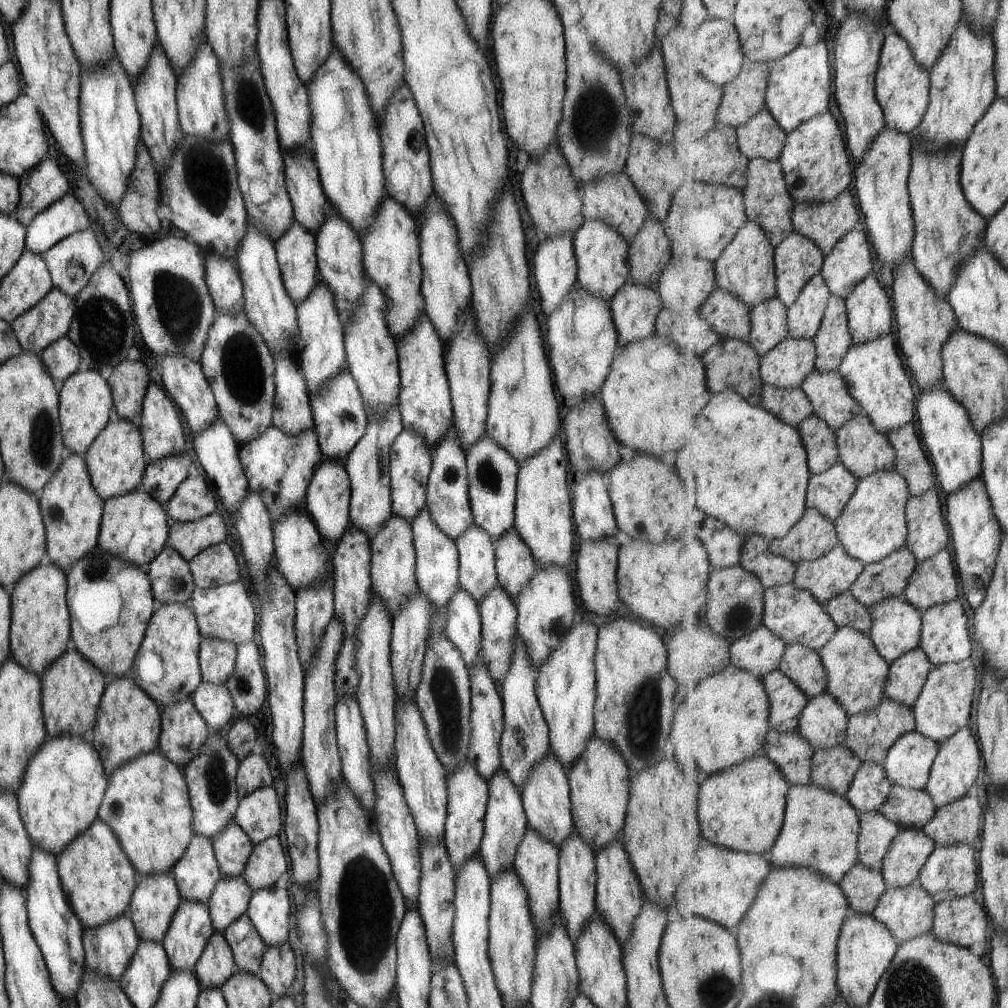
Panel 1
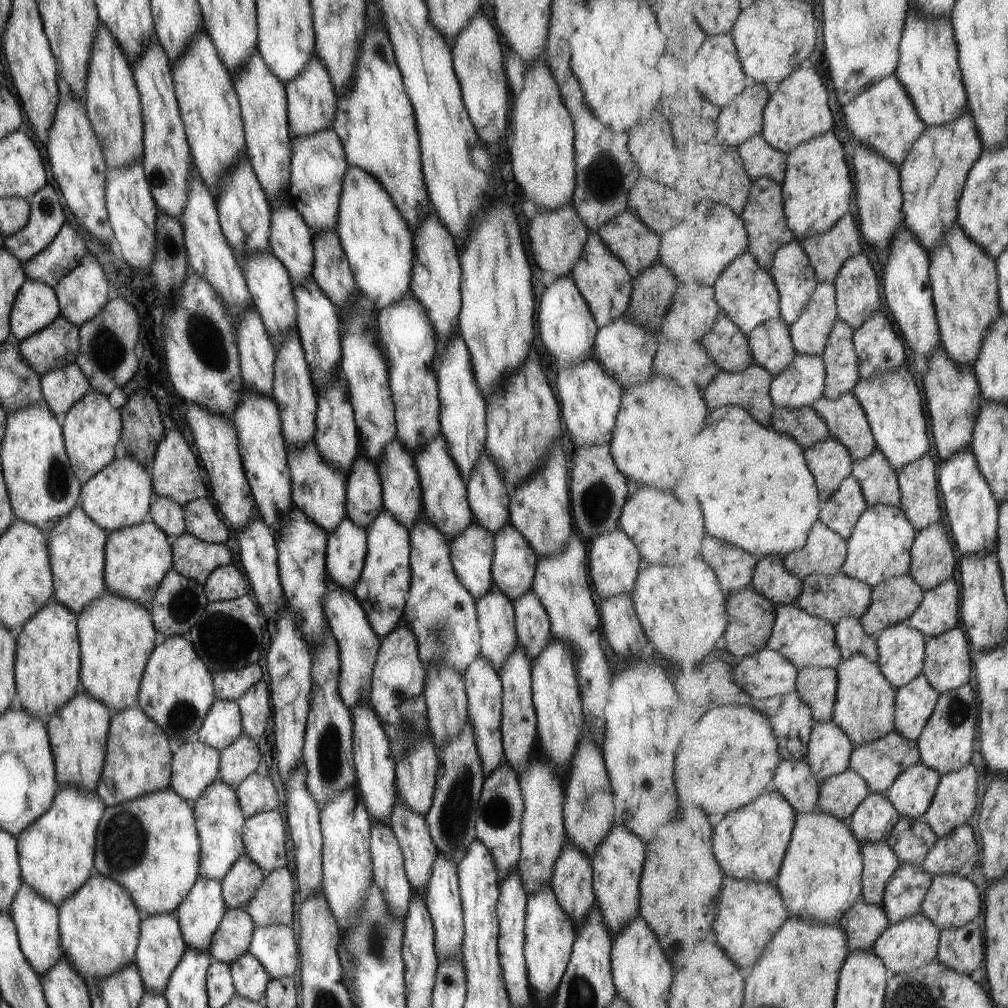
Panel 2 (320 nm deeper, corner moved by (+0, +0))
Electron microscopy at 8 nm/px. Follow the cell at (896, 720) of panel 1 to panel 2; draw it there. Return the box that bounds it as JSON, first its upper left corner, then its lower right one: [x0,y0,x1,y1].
[850,731,922,796]

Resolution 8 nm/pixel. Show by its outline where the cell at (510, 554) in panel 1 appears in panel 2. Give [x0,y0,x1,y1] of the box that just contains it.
[511,590,550,662]

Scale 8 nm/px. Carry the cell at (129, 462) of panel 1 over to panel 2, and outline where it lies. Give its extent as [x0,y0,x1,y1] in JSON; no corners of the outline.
[79,457,154,532]

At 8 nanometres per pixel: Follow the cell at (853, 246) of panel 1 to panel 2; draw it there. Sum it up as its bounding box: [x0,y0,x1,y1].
[835,253,881,330]

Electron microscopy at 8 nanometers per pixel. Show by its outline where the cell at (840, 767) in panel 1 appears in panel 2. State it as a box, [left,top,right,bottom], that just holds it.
[819,768,870,822]

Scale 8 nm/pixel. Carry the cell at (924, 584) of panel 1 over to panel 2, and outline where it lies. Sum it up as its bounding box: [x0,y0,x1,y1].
[907,579,961,638]

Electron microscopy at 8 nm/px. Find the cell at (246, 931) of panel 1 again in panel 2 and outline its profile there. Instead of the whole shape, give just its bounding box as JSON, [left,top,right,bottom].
[230,951,270,1002]

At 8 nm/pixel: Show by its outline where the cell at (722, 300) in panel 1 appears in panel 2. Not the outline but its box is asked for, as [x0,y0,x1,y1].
[701,312,757,373]

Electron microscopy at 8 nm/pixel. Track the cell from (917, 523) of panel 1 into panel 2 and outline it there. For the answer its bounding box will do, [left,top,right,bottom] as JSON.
[910,523,957,591]

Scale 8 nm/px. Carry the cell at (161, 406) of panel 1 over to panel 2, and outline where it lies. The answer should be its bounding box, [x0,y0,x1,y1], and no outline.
[149,429,209,507]

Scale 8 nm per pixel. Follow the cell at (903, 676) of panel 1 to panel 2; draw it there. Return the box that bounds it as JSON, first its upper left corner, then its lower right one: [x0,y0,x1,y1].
[896,674,939,742]

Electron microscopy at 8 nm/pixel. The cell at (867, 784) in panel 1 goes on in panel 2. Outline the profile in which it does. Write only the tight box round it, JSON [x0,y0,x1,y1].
[848,793,900,845]

